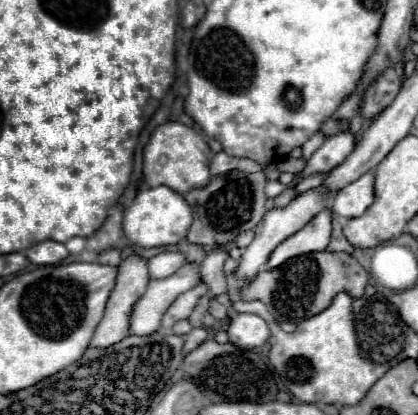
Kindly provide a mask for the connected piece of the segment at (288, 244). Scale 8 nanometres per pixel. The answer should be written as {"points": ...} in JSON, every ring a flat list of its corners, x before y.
{"points":[[322,209,306,227,302,227,302,231,294,233,290,239,286,239,274,249,266,267,274,269,292,257,306,255,312,251,324,251,332,235,332,217,332,209]]}

